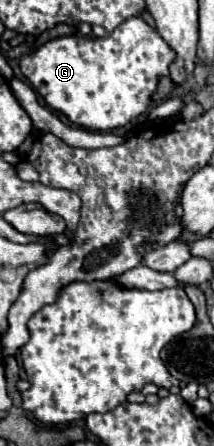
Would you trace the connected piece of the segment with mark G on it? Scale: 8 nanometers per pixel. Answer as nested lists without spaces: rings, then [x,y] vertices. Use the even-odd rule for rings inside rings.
[[[139,16],[121,22],[107,38],[89,38],[81,34],[61,36],[49,40],[39,50],[21,58],[19,66],[31,86],[43,96],[43,100],[55,110],[67,116],[73,124],[87,130],[107,132],[129,124],[151,106],[151,96],[157,90],[159,78],[169,76],[169,66],[175,60],[173,48]]]

